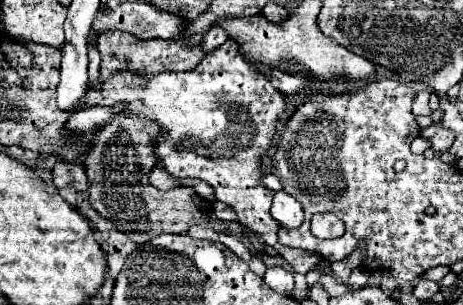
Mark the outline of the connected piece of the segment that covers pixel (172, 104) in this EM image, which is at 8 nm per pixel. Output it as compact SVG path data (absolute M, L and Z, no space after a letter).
M227 40L223 46L209 52L207 58L203 58L203 62L193 72L183 72L183 74L163 72L151 80L121 72L113 76L109 82L101 82L97 86L101 88L101 94L93 94L89 88L89 94L85 96L85 102L81 106L95 106L95 104L113 106L119 102L127 102L127 106L123 108L125 114L135 112L149 120L157 120L159 128L169 132L167 136L161 136L161 134L157 136L157 156L163 162L163 166L167 166L169 174L173 174L175 178L199 178L211 184L215 188L217 200L233 206L239 216L239 222L247 226L251 232L259 234L263 244L273 246L293 266L295 272L307 274L321 260L319 254L299 250L299 248L287 248L277 242L279 222L275 222L269 212L271 198L275 192L263 186L261 182L263 180L261 162L263 162L263 154L271 148L273 136L277 134L279 120L285 116L287 102L285 102L285 96L269 82L269 78L243 58L243 52L235 40Z

